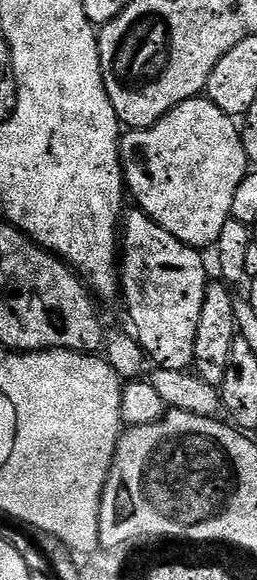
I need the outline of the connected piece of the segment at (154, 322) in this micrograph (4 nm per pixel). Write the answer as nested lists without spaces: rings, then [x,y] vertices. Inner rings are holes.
[[[132,208],[123,215],[118,286],[122,298],[124,294],[124,306],[136,341],[161,370],[184,372],[192,365],[198,316],[202,316],[202,296],[210,281],[200,254],[203,253],[197,247],[170,236],[166,228],[147,218],[143,210]]]

